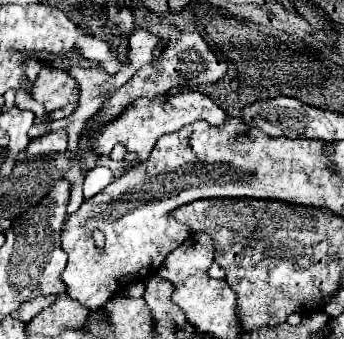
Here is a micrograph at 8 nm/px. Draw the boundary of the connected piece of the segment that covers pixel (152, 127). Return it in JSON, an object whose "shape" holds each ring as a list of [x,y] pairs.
{"shape":[[[179,92],[179,94],[163,94],[163,96],[155,96],[155,98],[139,98],[133,100],[123,114],[119,114],[115,120],[109,120],[105,126],[95,128],[95,130],[85,130],[83,136],[87,138],[89,148],[99,156],[99,164],[109,166],[113,170],[115,176],[121,176],[127,168],[129,162],[119,162],[113,164],[109,154],[113,150],[115,144],[123,144],[131,154],[137,156],[137,160],[147,160],[151,148],[155,146],[155,142],[159,140],[159,136],[169,134],[169,132],[177,132],[179,128],[195,122],[195,120],[207,120],[211,126],[221,126],[227,122],[227,112],[223,112],[223,108],[219,108],[209,96],[199,94],[199,92]]]}

